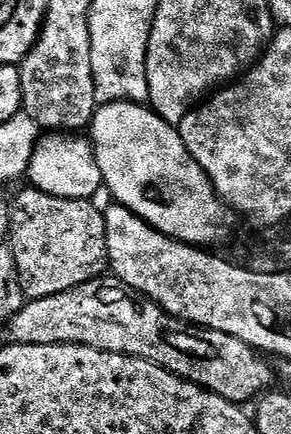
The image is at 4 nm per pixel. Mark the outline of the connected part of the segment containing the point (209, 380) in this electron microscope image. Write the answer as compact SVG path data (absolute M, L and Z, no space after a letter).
M102 276L93 278L87 284L79 284L75 288L71 288L67 292L59 292L55 296L43 296L42 298L35 298L24 303L26 306L19 310L19 318L25 321L25 331L19 335L20 341L31 344L32 346L42 346L43 344L55 344L62 346L63 344L75 344L76 346L90 346L91 348L99 348L107 352L115 352L116 354L130 354L136 358L142 358L145 363L154 366L162 366L167 368L167 372L171 372L175 376L185 378L188 382L199 384L205 390L215 392L219 396L223 396L227 400L238 404L252 403L258 396L266 393L270 389L269 386L275 380L275 370L271 365L268 357L262 356L258 351L251 349L247 344L243 344L243 340L239 340L235 336L231 336L227 332L219 332L218 330L206 330L203 326L190 326L189 323L181 321L180 318L173 318L165 310L161 309L159 304L155 304L150 298L141 295L138 290L131 288L127 284L123 284L123 280L112 276Z

